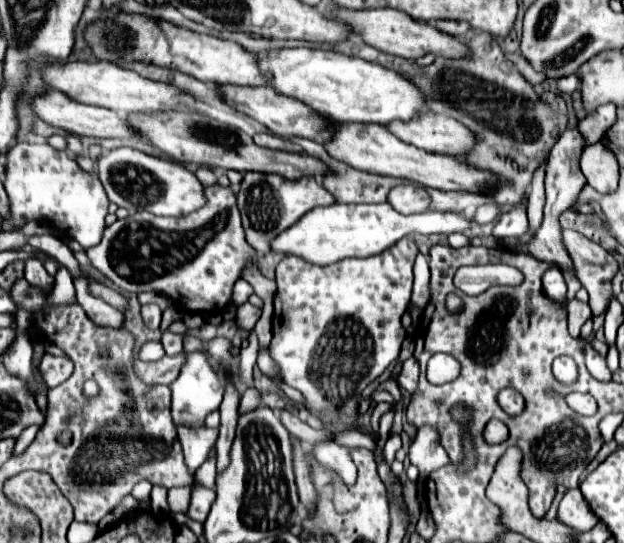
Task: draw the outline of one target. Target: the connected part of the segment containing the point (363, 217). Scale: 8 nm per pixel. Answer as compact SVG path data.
M330 204L310 210L294 226L274 238L272 250L284 254L296 254L312 264L334 264L344 258L368 258L394 246L398 240L414 234L452 234L466 232L474 222L464 212L438 212L426 210L420 214L400 214L392 206L384 204Z

